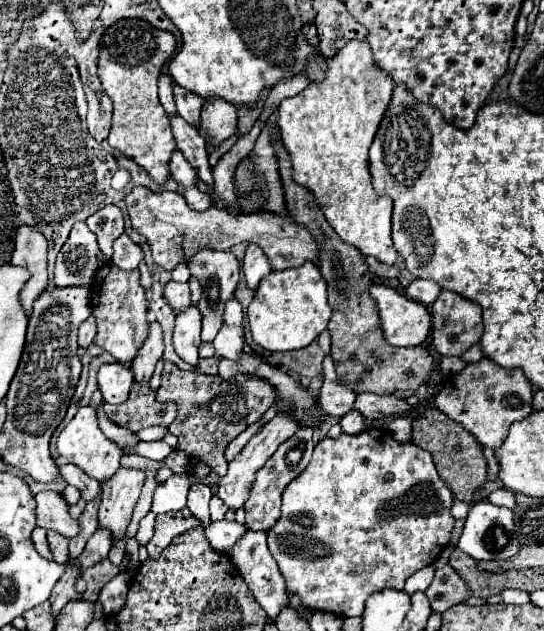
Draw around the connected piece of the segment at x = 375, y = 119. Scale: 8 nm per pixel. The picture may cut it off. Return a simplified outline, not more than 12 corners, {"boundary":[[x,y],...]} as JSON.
{"boundary":[[362,40],[278,106],[294,180],[384,264],[392,200],[368,148],[394,84]]}

